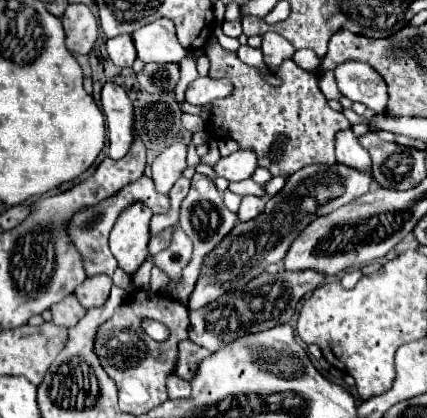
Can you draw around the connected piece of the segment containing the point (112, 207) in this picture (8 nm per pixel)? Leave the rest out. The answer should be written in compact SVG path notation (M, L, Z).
M142 176L136 182L124 186L120 192L112 195L108 200L104 200L104 202L100 202L96 206L88 206L88 208L80 210L78 214L74 214L68 220L70 222L68 224L68 236L72 240L72 246L76 246L76 250L80 250L80 256L82 256L84 270L86 270L88 278L98 276L98 274L112 276L118 268L118 263L109 249L108 238L120 212L137 201L142 202L142 204L148 204L154 214L165 214L170 209L168 196L158 194L154 190L154 182L148 176Z

